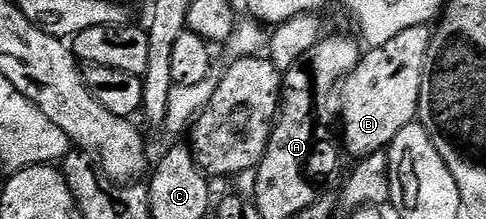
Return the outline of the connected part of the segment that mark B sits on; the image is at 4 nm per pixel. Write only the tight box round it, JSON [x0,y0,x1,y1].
[341,24,432,159]

